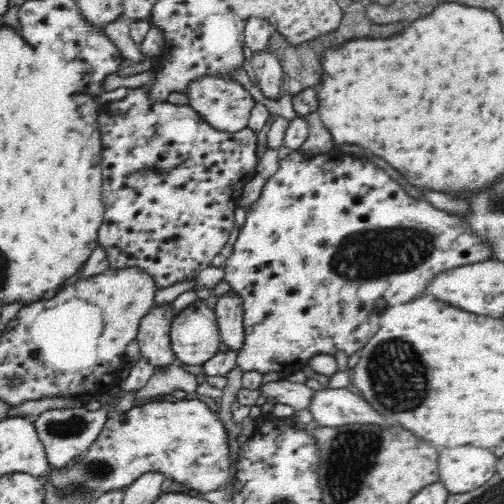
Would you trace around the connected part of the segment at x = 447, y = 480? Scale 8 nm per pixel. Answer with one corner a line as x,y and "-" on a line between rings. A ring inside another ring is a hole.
472,445
439,449
440,481
449,493
467,493
492,478
498,459
492,450

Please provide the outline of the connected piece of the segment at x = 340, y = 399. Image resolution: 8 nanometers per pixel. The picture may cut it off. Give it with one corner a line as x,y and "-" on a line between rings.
346,387
316,391
308,411
312,413
315,426
338,427
348,423
376,423
384,427
392,425
374,410
363,395
356,395

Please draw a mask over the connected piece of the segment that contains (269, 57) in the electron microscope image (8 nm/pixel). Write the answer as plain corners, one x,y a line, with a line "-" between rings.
266,48
253,53
251,63
257,78
257,86
262,94
267,99
278,100
282,96
283,74
283,67
278,58

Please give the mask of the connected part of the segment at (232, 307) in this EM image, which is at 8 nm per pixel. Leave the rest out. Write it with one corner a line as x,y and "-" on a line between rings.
228,292
217,298
214,308
221,342
237,352
244,346
243,301
235,292

